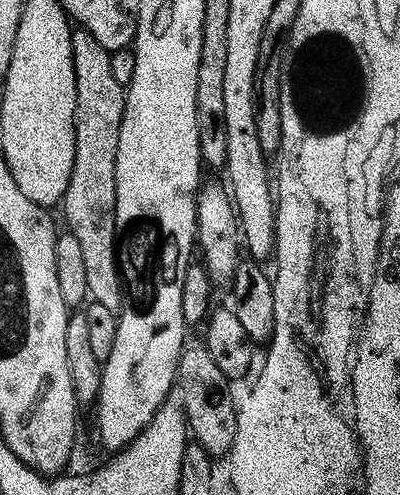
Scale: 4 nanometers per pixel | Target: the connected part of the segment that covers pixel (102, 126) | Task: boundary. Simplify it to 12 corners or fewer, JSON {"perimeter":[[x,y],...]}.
{"perimeter":[[73,30],[74,169],[62,200],[91,302],[124,306],[116,158],[126,88]]}

